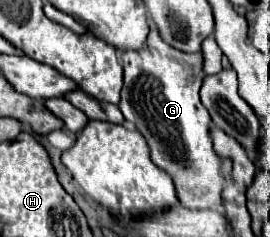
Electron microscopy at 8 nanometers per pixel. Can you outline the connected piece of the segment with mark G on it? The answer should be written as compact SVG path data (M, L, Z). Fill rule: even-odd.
M151 23L147 35L147 49L143 51L123 51L121 53L125 77L121 89L119 109L127 121L131 121L137 131L145 137L151 161L171 175L179 203L187 209L213 209L221 205L221 191L227 185L227 179L221 173L221 159L211 143L211 117L203 103L199 101L199 89L203 85L203 53L183 53L163 43L157 27Z

